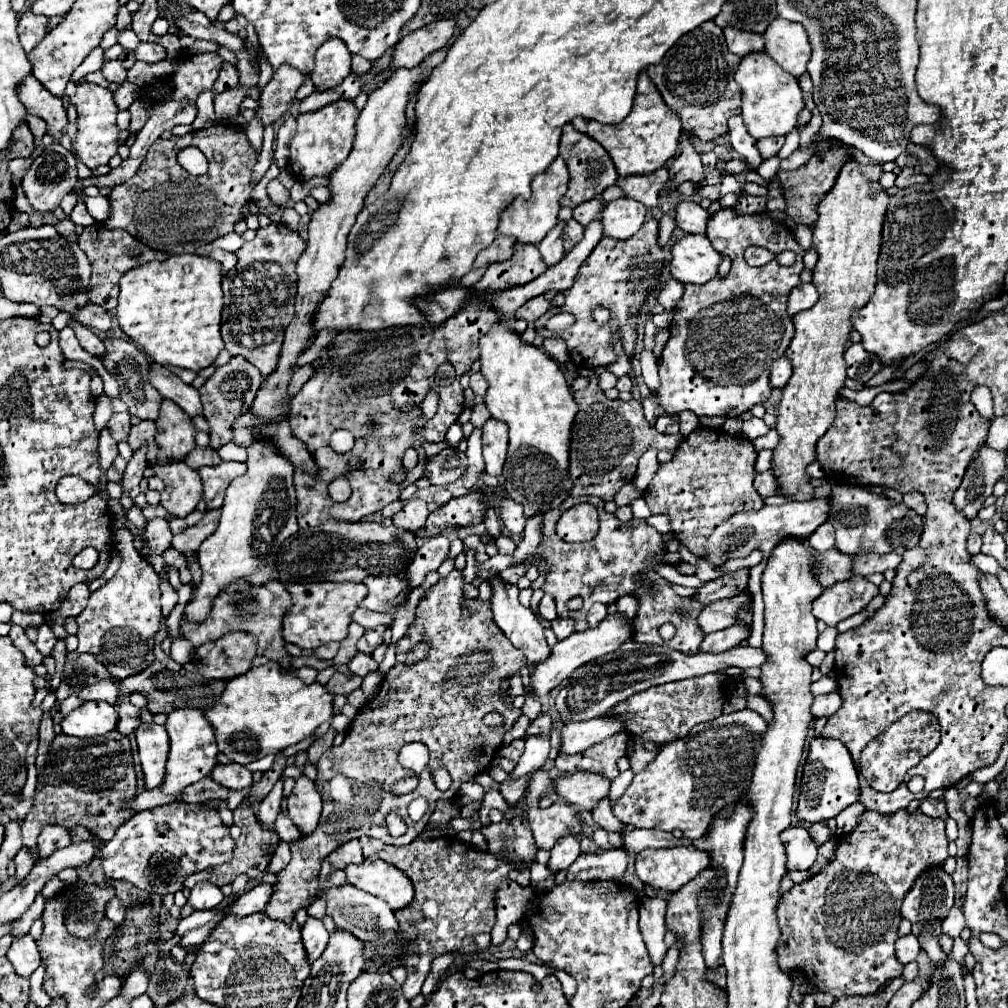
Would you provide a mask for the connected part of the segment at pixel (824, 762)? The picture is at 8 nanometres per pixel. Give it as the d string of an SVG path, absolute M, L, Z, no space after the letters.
M813 738L809 746L809 756L803 768L797 818L811 824L825 822L829 818L835 818L841 810L845 810L857 800L859 800L859 780L857 780L857 770L849 750L845 750L845 746L837 740Z

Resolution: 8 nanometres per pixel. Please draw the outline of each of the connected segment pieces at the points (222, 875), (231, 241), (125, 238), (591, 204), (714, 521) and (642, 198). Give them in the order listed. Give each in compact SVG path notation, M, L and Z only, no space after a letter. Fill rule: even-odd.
M245 808L245 810L235 810L235 824L241 828L241 838L235 842L235 856L231 862L227 864L221 864L221 866L215 866L215 868L209 868L209 870L203 870L203 872L197 872L193 876L189 876L185 880L185 886L187 888L193 888L197 882L211 882L215 886L225 886L225 884L231 884L239 874L245 874L249 880L261 876L265 870L267 870L267 864L269 864L269 856L263 856L263 848L269 848L269 854L271 850L275 850L275 846L279 844L279 838L273 830L267 830L263 828L259 822L257 822L257 816L253 812L253 808Z
M229 232L229 234L225 234L225 236L209 242L209 246L205 246L203 250L199 250L199 254L201 254L201 256L209 256L209 254L211 254L213 250L217 250L217 248L219 248L219 250L227 250L227 252L237 252L241 246L243 246L243 238L241 238L239 234L235 234L235 232Z
M101 224L89 226L83 230L83 234L79 236L79 246L81 250L87 254L89 262L91 262L91 280L89 280L89 300L93 304L103 306L107 312L117 308L117 296L119 296L119 278L141 266L143 262L151 262L151 260L163 260L169 254L161 254L149 246L143 246L137 238L133 238L129 232L125 230L107 230Z
M599 198L587 200L587 202L579 204L579 206L573 210L573 218L575 218L579 224L587 226L587 224L595 218L595 214L599 214L599 206L601 206L601 200L599 200Z
M697 428L675 450L671 462L661 464L645 490L645 502L653 514L667 514L675 538L687 542L685 530L715 530L721 520L737 512L761 510L765 504L753 488L757 452L743 434L731 436L723 430Z
M667 168L655 170L653 174L633 174L633 176L621 176L617 178L617 186L623 188L627 198L633 198L641 202L647 208L659 206L659 190L669 180Z

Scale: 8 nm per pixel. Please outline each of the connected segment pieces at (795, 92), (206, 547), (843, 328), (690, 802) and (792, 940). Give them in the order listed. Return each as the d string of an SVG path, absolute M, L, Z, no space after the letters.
M767 52L747 54L735 72L735 82L741 86L741 116L747 132L753 138L783 136L791 132L797 124L799 110L805 108L803 94L795 76L785 72Z
M253 442L253 446L247 448L245 464L245 476L235 478L227 488L219 528L197 552L203 578L185 606L185 620L205 622L213 608L213 598L229 586L229 582L247 580L251 586L263 586L265 582L279 578L275 556L281 544L295 534L295 468L287 458L281 458L281 454L273 450L273 442Z
M849 160L841 168L833 190L829 190L829 194L825 194L825 198L819 204L819 220L815 222L815 228L813 228L813 246L819 252L819 262L813 268L813 284L819 292L819 300L813 308L793 316L795 338L791 340L785 352L785 356L791 360L793 376L783 388L783 398L777 406L775 430L779 432L779 444L773 450L773 462L771 462L771 470L773 474L777 474L777 482L781 482L781 496L789 496L791 500L801 502L801 500L815 498L815 488L811 486L807 466L817 460L815 444L833 424L835 402L839 398L839 390L845 386L847 374L845 374L843 352L845 352L845 342L849 340L849 334L853 330L851 314L853 310L859 310L861 306L865 306L865 302L869 302L877 284L875 262L881 246L881 224L889 204L889 194L883 190L883 186L879 186L881 174L883 174L881 166L863 166L855 160Z
M739 710L733 714L723 714L713 722L695 726L689 736L661 746L657 758L649 766L635 774L631 786L625 794L613 802L613 814L623 822L635 828L653 828L653 830L681 830L685 838L701 838L707 834L711 820L733 800L739 800L753 776L755 758L761 746L761 732L765 732L767 722L753 710Z
M865 810L857 818L857 828L839 838L837 850L829 866L825 866L813 878L795 884L789 892L781 894L777 904L777 922L781 938L777 944L777 964L785 972L801 970L809 984L821 992L829 992L835 998L847 994L869 996L875 994L885 982L901 976L903 964L895 958L897 928L901 922L901 902L911 890L913 882L929 868L943 866L947 854L945 820L929 818L909 810L897 810L893 814L881 814Z

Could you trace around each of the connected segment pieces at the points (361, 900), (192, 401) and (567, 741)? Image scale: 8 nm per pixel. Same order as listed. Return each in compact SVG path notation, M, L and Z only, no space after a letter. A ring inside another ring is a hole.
M333 870L333 874L329 874L329 882L325 882L323 898L327 900L327 914L333 918L335 926L347 928L361 942L373 942L375 938L379 938L381 930L397 930L397 918L387 906L387 902L351 886L343 870Z
M159 366L159 368L151 368L149 372L149 382L153 388L159 390L159 394L163 398L173 400L177 406L181 406L189 416L197 416L201 414L201 398L199 392L185 384L179 376L175 376L171 370Z
M593 718L579 724L565 724L561 730L561 748L563 754L579 754L587 748L591 748L597 742L603 742L607 736L623 730L621 720L613 718Z

